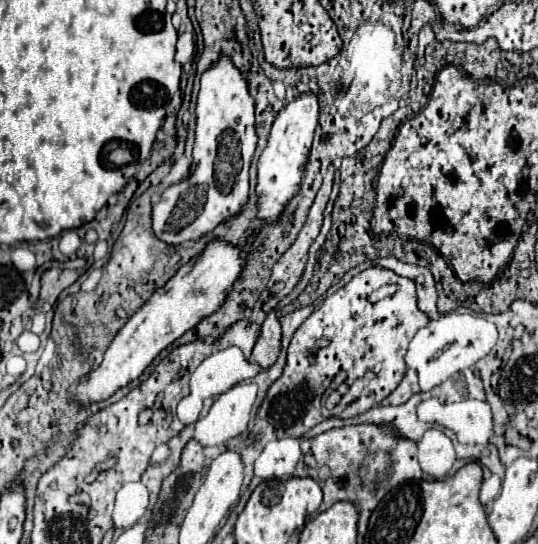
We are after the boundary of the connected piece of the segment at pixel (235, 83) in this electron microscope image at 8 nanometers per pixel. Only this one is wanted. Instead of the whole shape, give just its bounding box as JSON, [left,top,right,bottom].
[153,56,255,246]

